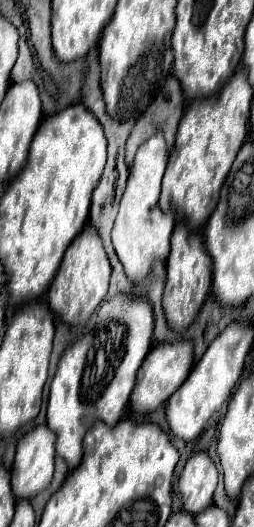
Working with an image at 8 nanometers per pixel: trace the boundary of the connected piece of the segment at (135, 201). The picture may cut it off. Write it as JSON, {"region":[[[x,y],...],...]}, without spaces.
{"region":[[[158,129],[148,141],[144,141],[130,165],[126,189],[120,201],[120,209],[112,229],[112,245],[114,251],[124,265],[124,271],[130,281],[140,281],[150,273],[150,267],[156,259],[166,259],[170,251],[170,235],[174,229],[174,211],[162,211],[158,205],[160,197],[160,181],[166,169],[168,149]]]}

